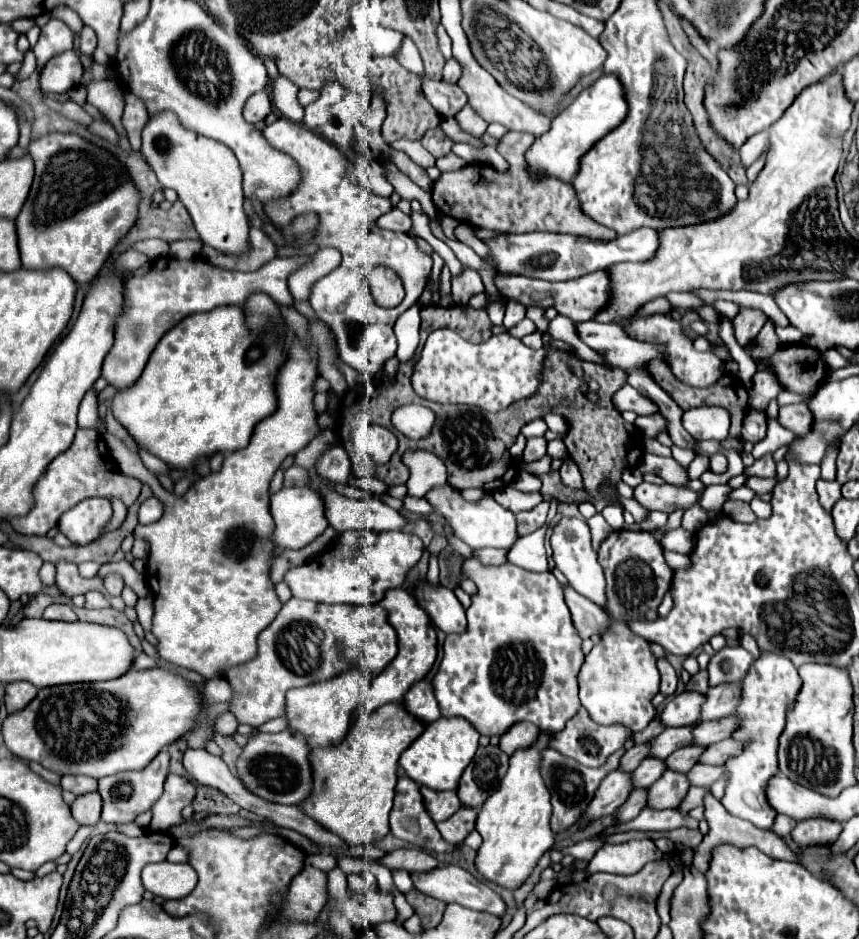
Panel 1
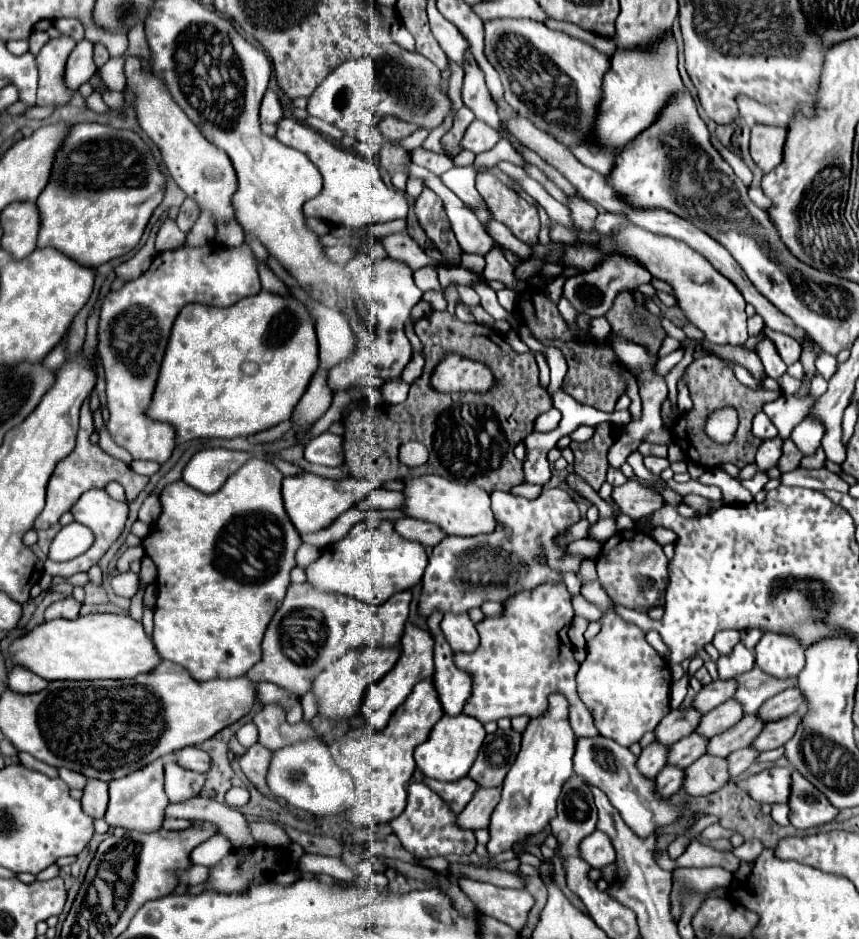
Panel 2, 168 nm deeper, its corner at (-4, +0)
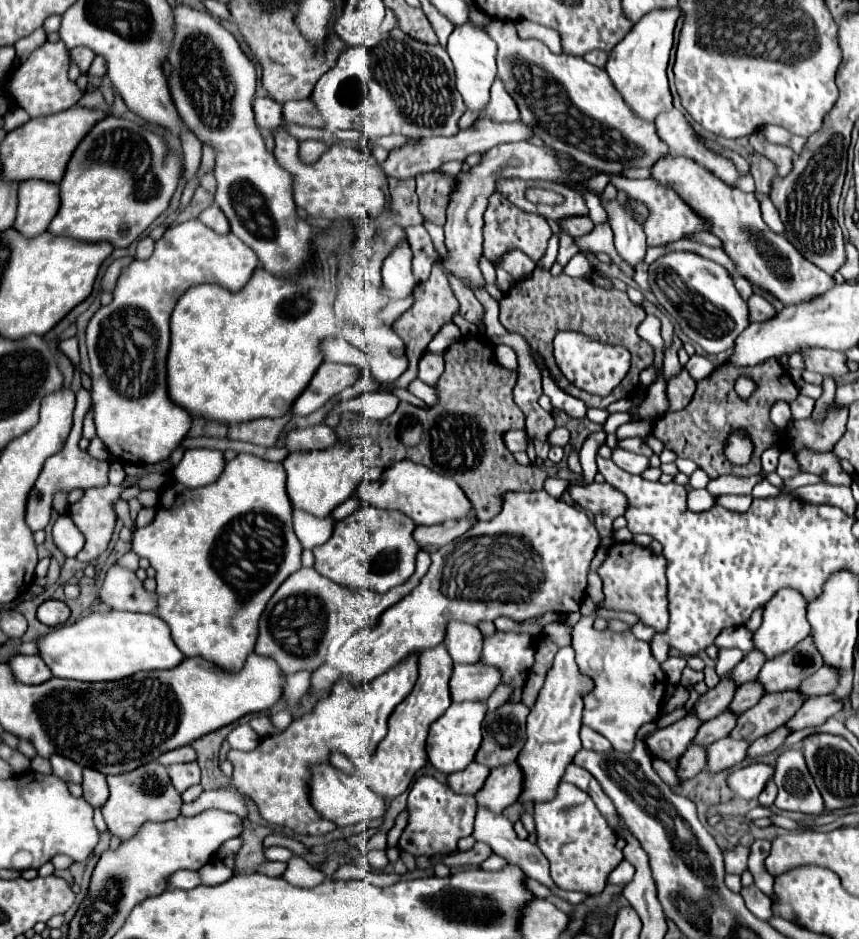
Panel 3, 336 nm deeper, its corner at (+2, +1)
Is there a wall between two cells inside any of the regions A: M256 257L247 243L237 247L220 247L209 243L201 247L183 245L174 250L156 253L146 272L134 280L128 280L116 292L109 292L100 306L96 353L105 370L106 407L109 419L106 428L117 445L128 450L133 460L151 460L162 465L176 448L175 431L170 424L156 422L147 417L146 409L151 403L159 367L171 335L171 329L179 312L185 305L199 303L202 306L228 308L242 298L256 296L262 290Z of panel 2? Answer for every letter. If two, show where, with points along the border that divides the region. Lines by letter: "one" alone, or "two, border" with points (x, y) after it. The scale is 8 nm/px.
A: one

